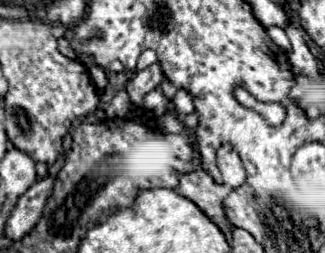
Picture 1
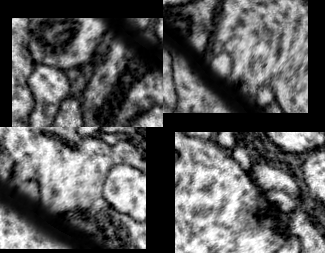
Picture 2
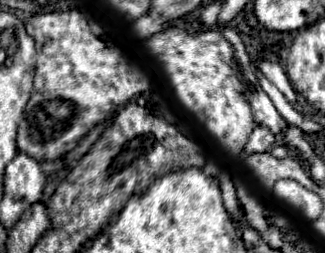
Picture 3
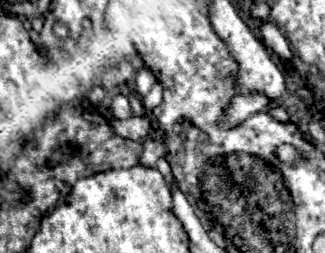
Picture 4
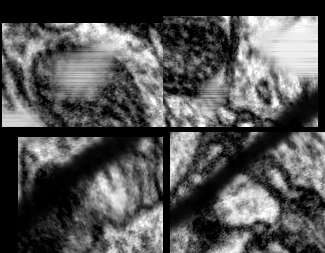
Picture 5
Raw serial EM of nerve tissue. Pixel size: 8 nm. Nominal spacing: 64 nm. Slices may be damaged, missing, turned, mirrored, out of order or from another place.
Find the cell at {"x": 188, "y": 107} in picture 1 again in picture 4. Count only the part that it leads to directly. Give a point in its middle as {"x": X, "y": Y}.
{"x": 154, "y": 99}

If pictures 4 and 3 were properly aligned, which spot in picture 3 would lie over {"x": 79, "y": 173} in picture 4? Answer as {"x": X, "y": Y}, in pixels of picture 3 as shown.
{"x": 138, "y": 179}

